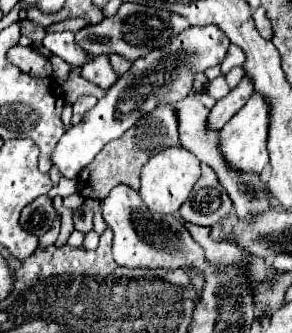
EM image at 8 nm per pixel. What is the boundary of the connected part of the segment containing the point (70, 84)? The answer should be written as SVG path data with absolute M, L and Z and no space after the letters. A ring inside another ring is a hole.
M72 68L70 70L68 80L62 82L62 92L64 92L64 96L68 92L68 100L76 100L80 94L92 94L96 98L102 98L104 96L104 90L102 88L98 88L96 84L92 84L92 82L88 82L88 80L82 78L80 68Z

